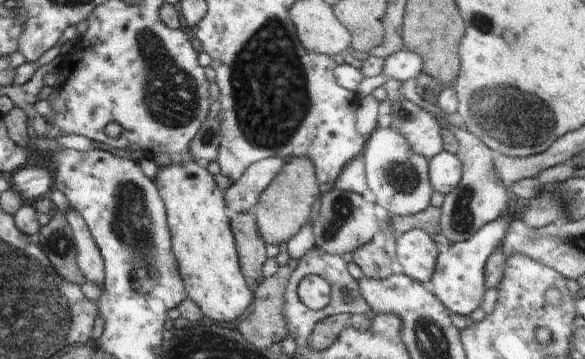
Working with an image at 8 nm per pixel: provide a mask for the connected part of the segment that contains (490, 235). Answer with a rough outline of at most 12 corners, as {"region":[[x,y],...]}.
{"region":[[505,214],[440,253],[427,288],[453,313],[489,295],[488,259],[504,243]]}

